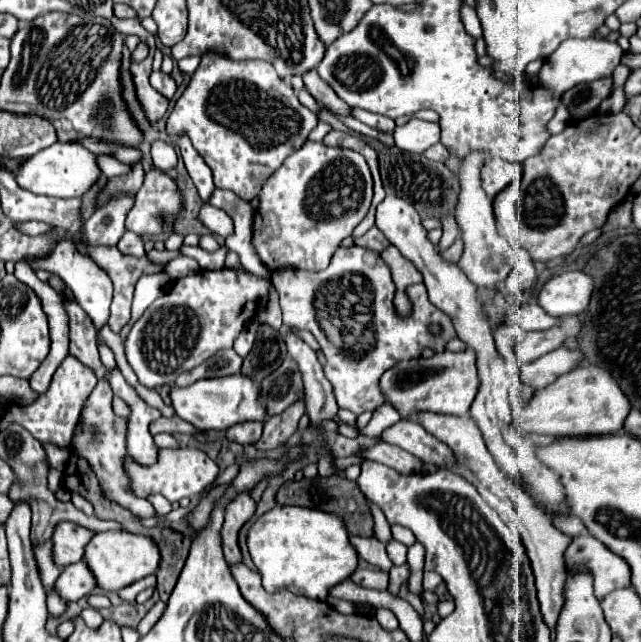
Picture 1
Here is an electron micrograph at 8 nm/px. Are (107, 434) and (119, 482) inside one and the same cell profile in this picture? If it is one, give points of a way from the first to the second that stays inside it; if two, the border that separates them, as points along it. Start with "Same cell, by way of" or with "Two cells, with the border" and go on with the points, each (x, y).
Same cell, by way of (106, 459)

